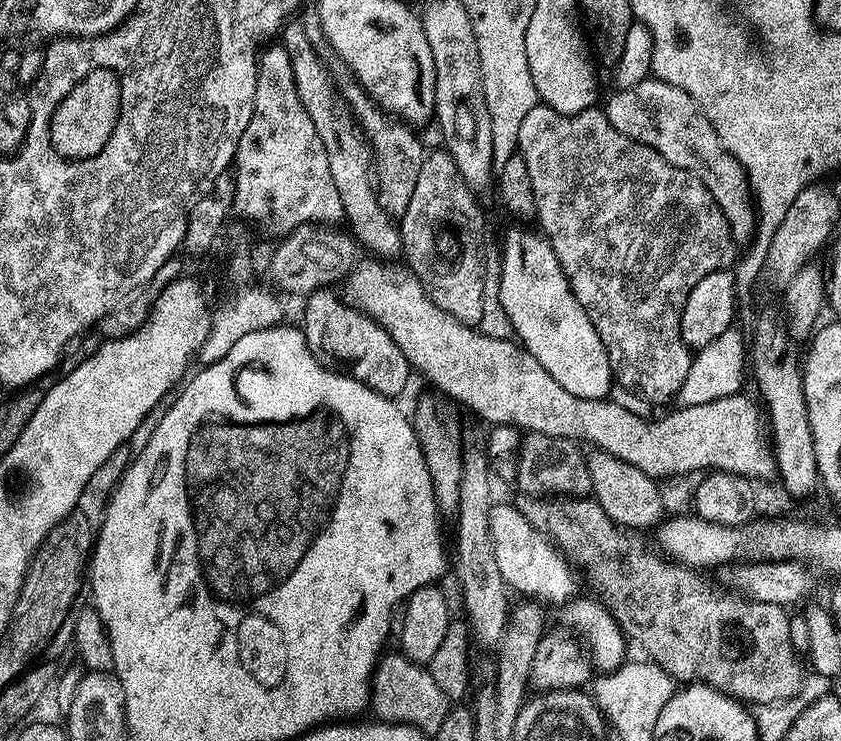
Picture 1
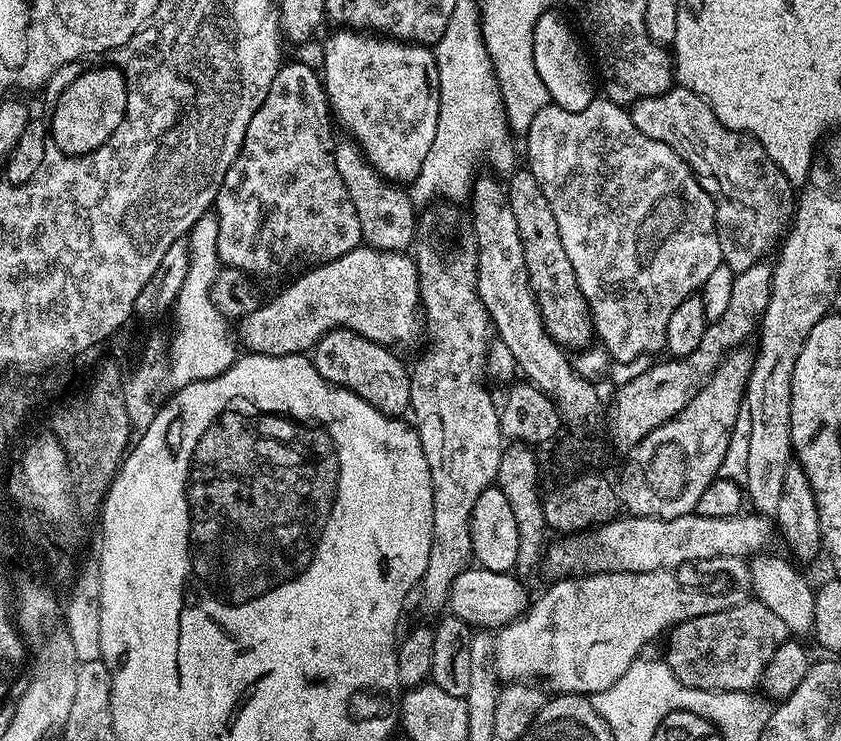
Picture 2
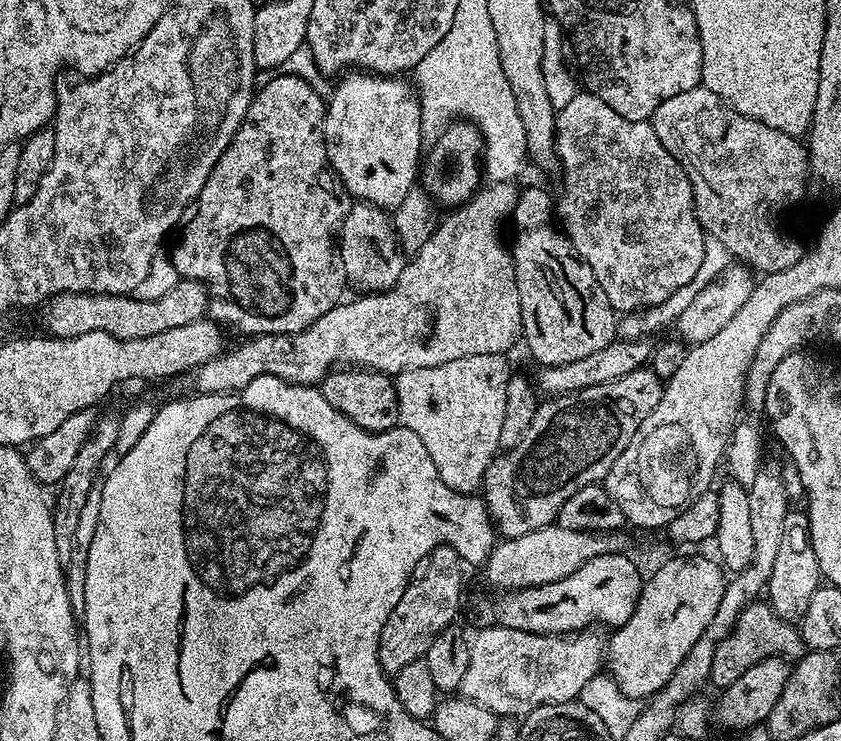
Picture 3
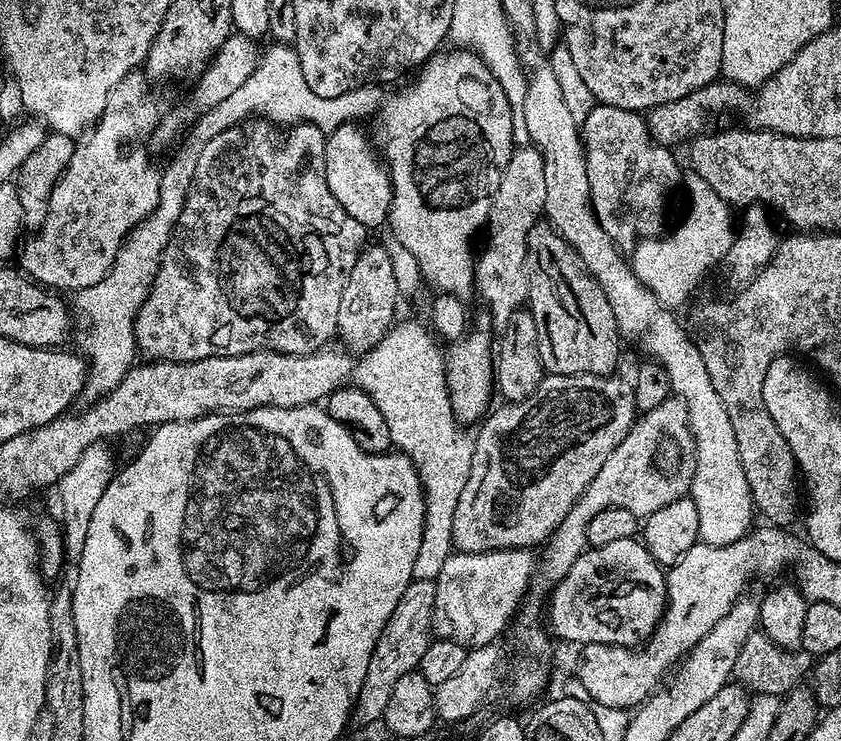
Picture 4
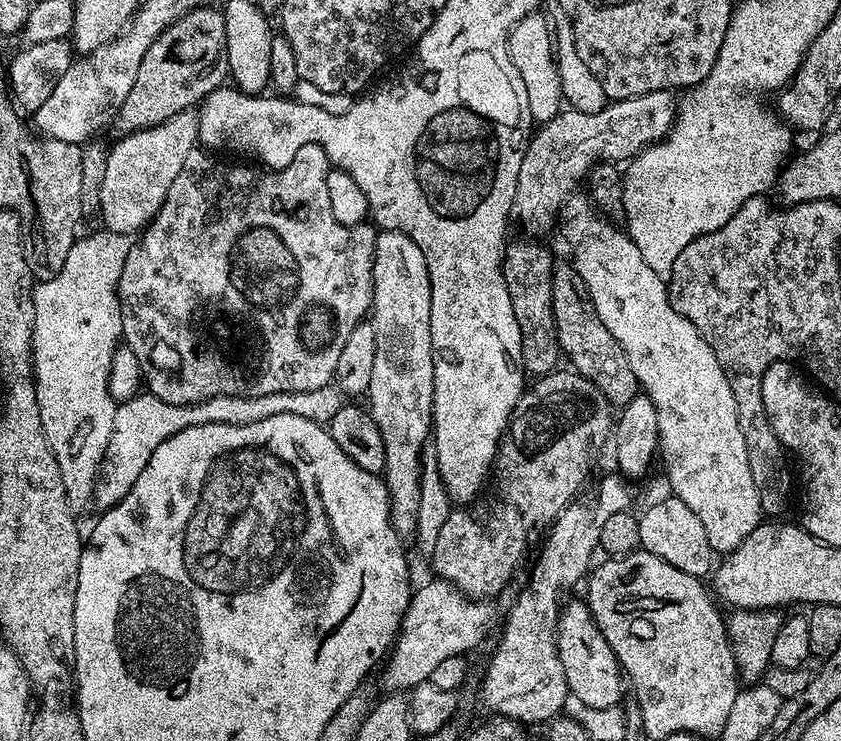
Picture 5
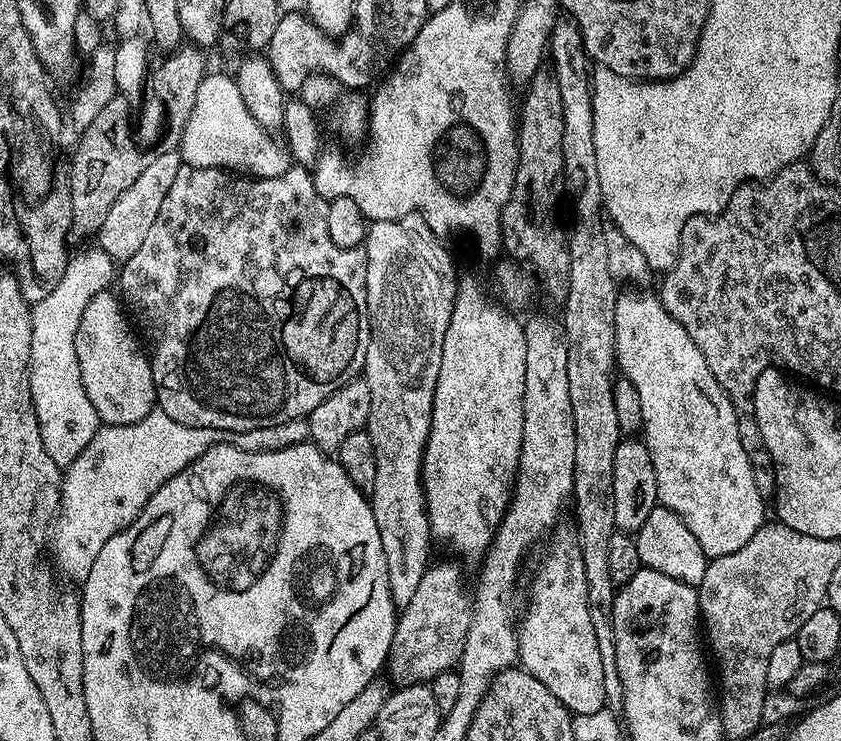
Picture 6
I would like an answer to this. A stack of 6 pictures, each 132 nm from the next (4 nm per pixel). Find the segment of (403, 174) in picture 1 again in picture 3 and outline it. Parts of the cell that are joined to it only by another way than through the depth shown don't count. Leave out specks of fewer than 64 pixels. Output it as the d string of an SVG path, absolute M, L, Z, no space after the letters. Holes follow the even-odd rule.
M356 202L344 215L344 224L340 227L338 237L340 261L344 267L344 279L364 294L386 292L398 282L398 274L402 274L406 263L405 253L392 225L391 215L385 209Z

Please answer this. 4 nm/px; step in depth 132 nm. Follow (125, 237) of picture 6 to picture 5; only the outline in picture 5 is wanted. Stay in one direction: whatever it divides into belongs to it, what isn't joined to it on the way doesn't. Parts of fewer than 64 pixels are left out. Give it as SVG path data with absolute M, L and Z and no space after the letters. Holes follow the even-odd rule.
M192 110L179 112L158 126L129 132L119 138L121 140L108 152L104 177L100 180L100 216L107 231L136 234L151 224L174 178L178 178L178 170L182 170L186 154L197 147L198 118Z

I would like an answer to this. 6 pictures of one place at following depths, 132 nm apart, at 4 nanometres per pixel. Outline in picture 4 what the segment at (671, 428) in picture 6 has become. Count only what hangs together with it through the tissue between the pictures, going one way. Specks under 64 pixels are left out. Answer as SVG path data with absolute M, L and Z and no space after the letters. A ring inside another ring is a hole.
M524 47L519 49L519 57L528 71L524 125L531 147L537 148L544 159L546 194L543 215L574 249L585 270L600 284L606 302L610 302L610 310L614 310L621 337L625 341L636 340L637 346L645 352L643 355L655 360L664 367L666 374L670 374L670 386L684 403L696 443L690 495L694 506L698 506L700 540L710 546L730 546L730 542L738 542L753 527L754 505L750 486L746 486L746 474L742 474L742 458L738 458L738 442L734 442L734 426L730 426L726 406L722 406L722 398L718 398L718 390L714 390L714 382L710 382L710 374L706 374L706 362L702 362L695 339L686 328L684 333L683 326L672 317L675 315L660 304L654 293L632 273L631 263L620 257L623 256L621 249L602 230L592 209L582 132L563 102L549 57L536 48Z

